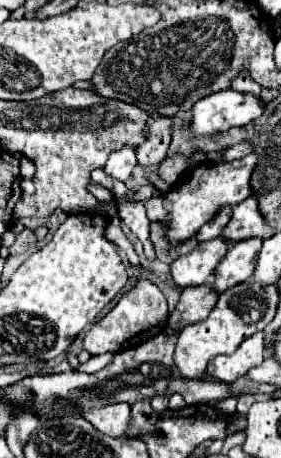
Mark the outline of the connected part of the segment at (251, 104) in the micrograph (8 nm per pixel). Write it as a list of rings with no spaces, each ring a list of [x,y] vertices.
[[[234,90],[214,92],[194,104],[190,134],[194,138],[214,136],[234,126],[246,126],[260,114],[262,104],[258,104],[258,98],[252,94],[240,94]]]

